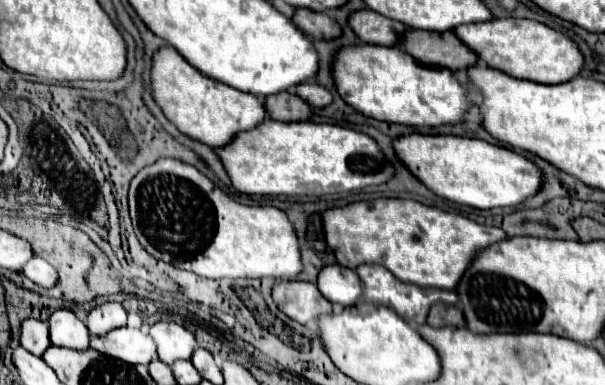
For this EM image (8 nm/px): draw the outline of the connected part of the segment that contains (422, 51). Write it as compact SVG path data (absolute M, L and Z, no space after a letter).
M409 30L405 32L401 46L419 62L449 70L467 70L479 60L477 54L453 32L431 34L425 30Z

